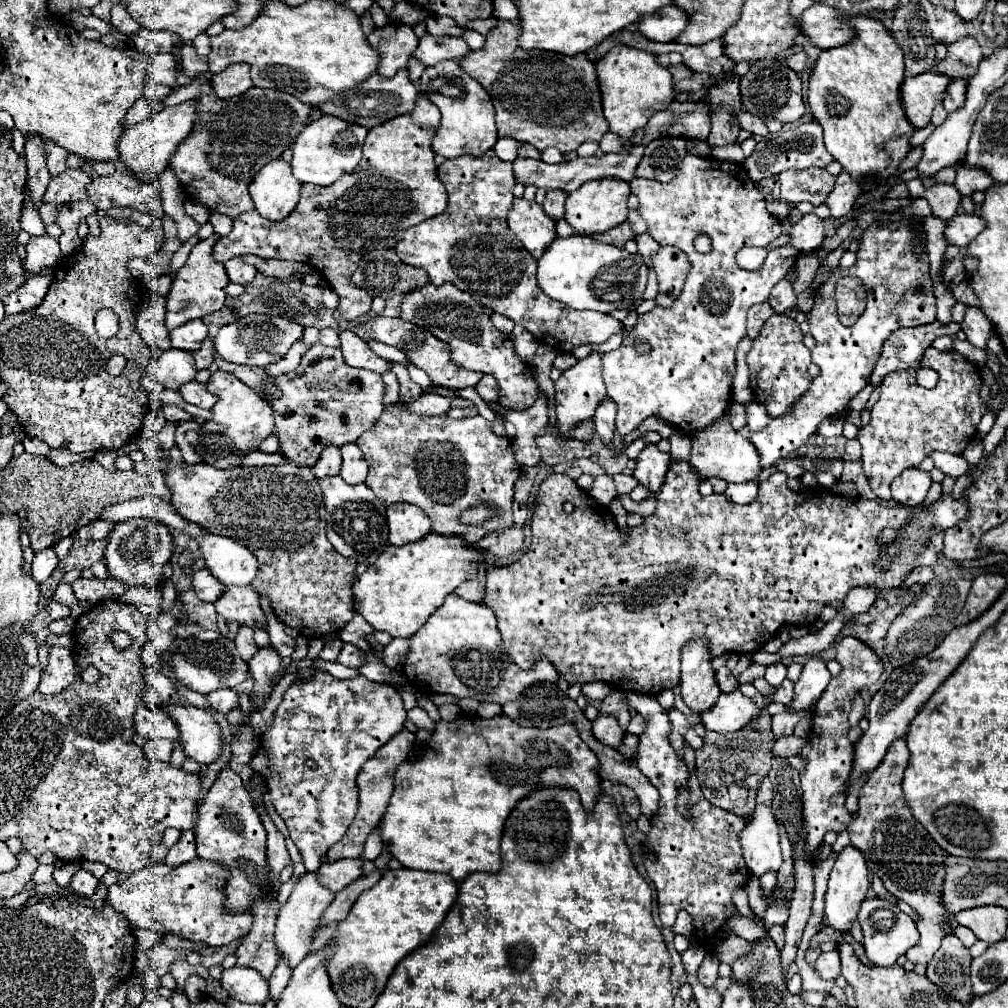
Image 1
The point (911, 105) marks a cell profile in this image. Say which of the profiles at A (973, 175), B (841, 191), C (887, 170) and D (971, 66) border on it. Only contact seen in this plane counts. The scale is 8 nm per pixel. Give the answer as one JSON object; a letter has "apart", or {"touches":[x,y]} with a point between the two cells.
{"A":"apart","B":"apart","C":{"touches":[902,104]},"D":{"touches":[942,73]}}

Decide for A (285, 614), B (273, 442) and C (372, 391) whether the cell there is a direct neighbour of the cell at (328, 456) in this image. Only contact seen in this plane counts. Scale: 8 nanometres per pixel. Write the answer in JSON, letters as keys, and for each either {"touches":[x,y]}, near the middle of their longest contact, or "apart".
{"A":{"touches":[313,473]},"B":"apart","C":{"touches":[323,449]}}

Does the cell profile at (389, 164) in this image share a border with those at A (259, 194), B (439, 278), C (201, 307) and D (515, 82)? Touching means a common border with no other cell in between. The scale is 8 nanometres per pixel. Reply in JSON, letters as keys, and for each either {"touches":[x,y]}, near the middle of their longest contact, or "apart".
{"A":{"touches":[282,218]},"B":{"touches":[429,217]},"C":{"touches":[214,254]},"D":"apart"}

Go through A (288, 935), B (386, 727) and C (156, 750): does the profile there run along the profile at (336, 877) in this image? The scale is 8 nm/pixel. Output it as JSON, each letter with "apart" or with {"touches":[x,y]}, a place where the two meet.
{"A":{"touches":[323,885]},"B":{"touches":[320,865]},"C":"apart"}

